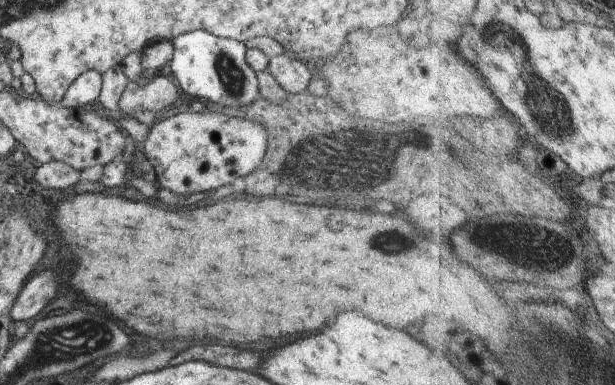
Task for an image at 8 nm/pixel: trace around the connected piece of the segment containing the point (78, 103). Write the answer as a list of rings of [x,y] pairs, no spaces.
[[[87,70],[79,74],[66,89],[58,102],[65,109],[76,109],[90,106],[100,94],[102,78],[98,71]]]

